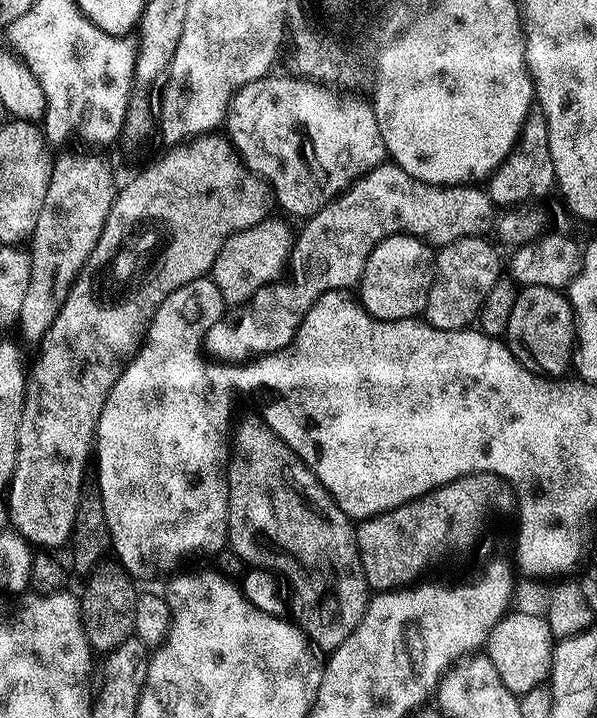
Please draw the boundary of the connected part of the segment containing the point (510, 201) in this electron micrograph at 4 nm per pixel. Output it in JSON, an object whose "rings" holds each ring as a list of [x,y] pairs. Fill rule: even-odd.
{"rings":[[[533,110],[524,119],[516,145],[496,171],[486,181],[486,196],[489,201],[500,206],[524,206],[527,200],[540,200],[548,191],[556,188],[554,158],[550,158],[550,130],[544,113]]]}

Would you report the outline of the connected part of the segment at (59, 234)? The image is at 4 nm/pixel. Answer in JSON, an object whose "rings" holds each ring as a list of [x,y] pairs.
{"rings":[[[56,156],[46,202],[30,237],[30,286],[18,321],[18,329],[28,340],[43,341],[62,310],[82,266],[90,258],[108,221],[118,195],[112,168],[100,156]]]}

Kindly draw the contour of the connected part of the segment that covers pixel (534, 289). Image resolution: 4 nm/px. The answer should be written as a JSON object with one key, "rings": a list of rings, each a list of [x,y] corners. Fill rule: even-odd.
{"rings":[[[524,286],[519,289],[514,311],[510,314],[510,326],[506,343],[515,356],[519,356],[533,372],[541,373],[549,378],[560,378],[568,367],[574,364],[574,353],[578,348],[576,331],[576,311],[572,309],[567,295],[561,289],[546,286]]]}

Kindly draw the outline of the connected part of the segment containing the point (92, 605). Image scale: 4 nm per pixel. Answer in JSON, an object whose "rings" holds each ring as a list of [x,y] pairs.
{"rings":[[[101,562],[92,569],[87,577],[88,585],[84,596],[79,597],[80,616],[84,620],[84,629],[88,645],[100,654],[115,650],[119,644],[126,642],[134,633],[134,610],[138,595],[137,581],[119,562]]]}

